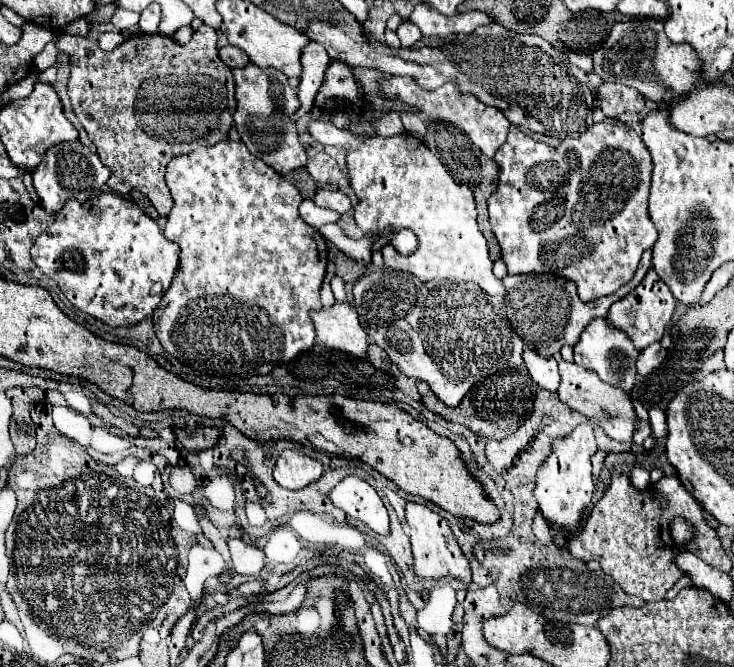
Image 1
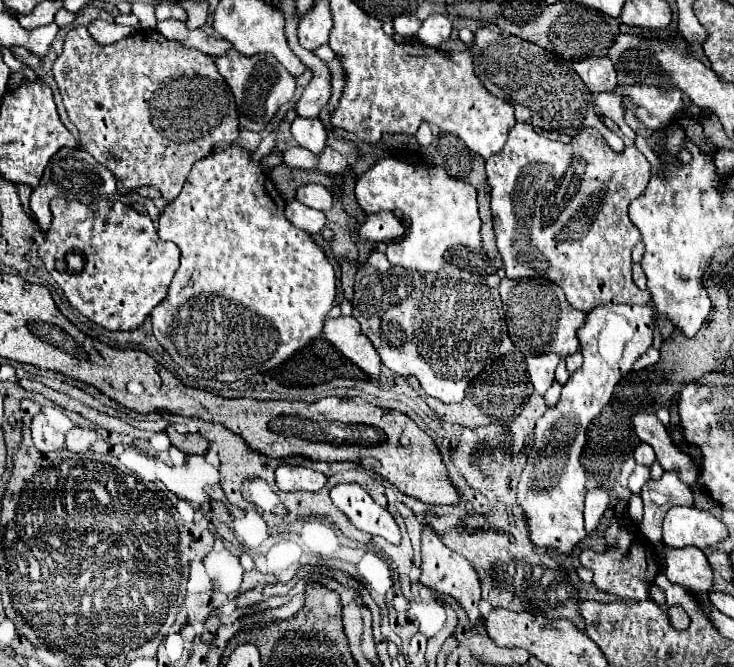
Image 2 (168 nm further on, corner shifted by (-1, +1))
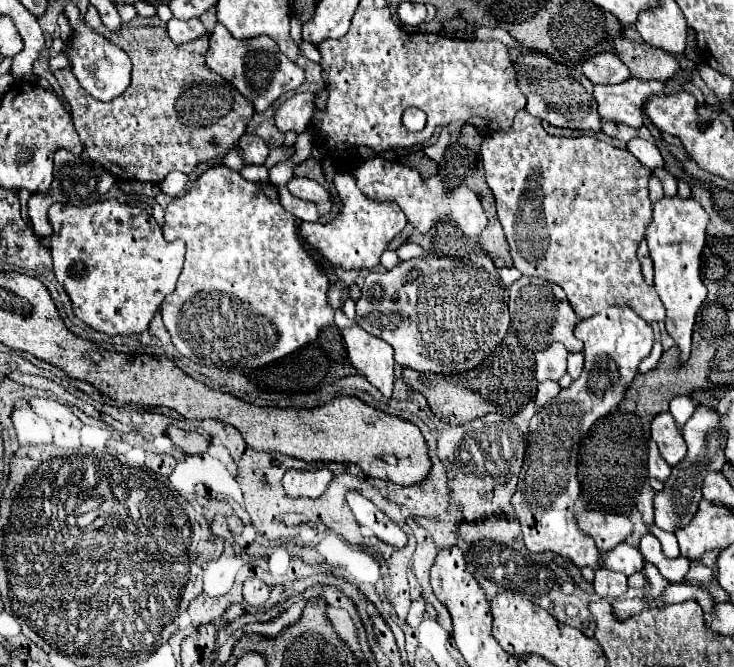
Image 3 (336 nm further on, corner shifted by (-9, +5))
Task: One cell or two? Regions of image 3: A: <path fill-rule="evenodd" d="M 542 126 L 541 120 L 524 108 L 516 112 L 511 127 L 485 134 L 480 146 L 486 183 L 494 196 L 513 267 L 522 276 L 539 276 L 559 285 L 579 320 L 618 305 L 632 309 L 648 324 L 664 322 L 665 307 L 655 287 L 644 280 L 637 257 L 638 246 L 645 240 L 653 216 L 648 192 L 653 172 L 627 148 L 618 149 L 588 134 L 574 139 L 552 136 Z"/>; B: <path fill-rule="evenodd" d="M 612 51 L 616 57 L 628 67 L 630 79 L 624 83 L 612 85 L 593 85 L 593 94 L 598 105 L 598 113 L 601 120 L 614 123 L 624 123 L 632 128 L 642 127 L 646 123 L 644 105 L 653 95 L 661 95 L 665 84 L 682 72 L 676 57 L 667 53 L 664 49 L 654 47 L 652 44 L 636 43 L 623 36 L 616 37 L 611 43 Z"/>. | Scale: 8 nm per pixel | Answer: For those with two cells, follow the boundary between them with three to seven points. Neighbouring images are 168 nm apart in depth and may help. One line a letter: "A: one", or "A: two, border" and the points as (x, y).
A: one
B: two, border (631, 77), (659, 80), (665, 83)

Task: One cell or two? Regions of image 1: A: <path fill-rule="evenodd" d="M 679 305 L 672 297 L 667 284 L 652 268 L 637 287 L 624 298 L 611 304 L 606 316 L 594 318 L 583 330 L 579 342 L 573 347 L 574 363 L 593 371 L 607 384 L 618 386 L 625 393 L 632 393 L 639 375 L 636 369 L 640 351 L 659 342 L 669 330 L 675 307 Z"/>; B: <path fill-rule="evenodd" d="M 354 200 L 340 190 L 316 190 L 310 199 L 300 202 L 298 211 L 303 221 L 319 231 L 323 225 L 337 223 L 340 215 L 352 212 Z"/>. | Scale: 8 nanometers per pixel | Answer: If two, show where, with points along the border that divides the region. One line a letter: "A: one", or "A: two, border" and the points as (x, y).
A: two, border (604, 317), (605, 321), (613, 328), (620, 329), (639, 351)
B: two, border (310, 198), (317, 205), (333, 209), (339, 215)

